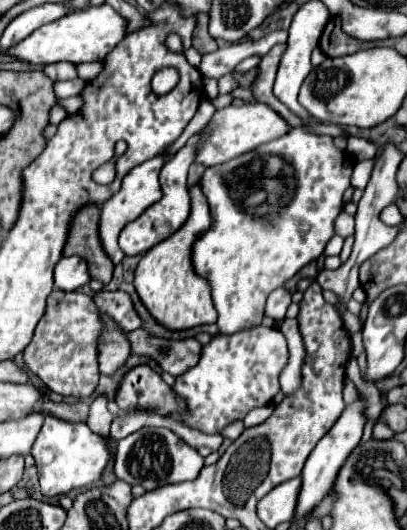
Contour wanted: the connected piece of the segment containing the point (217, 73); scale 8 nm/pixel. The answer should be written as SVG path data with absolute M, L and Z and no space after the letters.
M279 29L279 31L267 33L259 41L241 41L241 43L227 45L227 47L219 48L217 51L205 53L203 61L199 65L199 71L204 78L219 79L231 73L235 69L235 65L239 65L245 57L251 57L251 55L263 57L273 45L285 43L285 41L287 41L287 31Z

